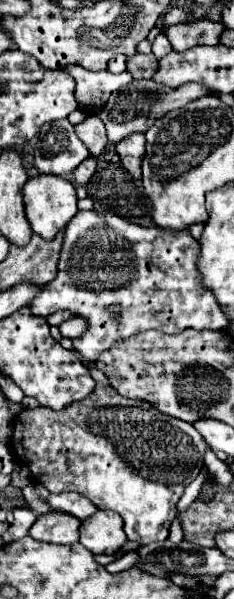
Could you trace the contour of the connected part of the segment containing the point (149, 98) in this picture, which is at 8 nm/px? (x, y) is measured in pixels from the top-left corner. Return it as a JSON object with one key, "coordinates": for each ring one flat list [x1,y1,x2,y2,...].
{"coordinates":[[133,80,129,86,125,86,123,92,115,92,113,96,109,96,105,108,101,108,101,112,95,112,95,114,103,120,103,124,107,128,109,144,119,144,129,134,145,132,149,126,153,126,157,120,161,120,161,116,165,116,167,112,183,108,187,102,197,100,199,96,205,96,205,94,209,94,209,92,205,92,205,88,199,84,185,84,177,90,167,90,167,88,161,88,159,84,155,84,153,80]]}

